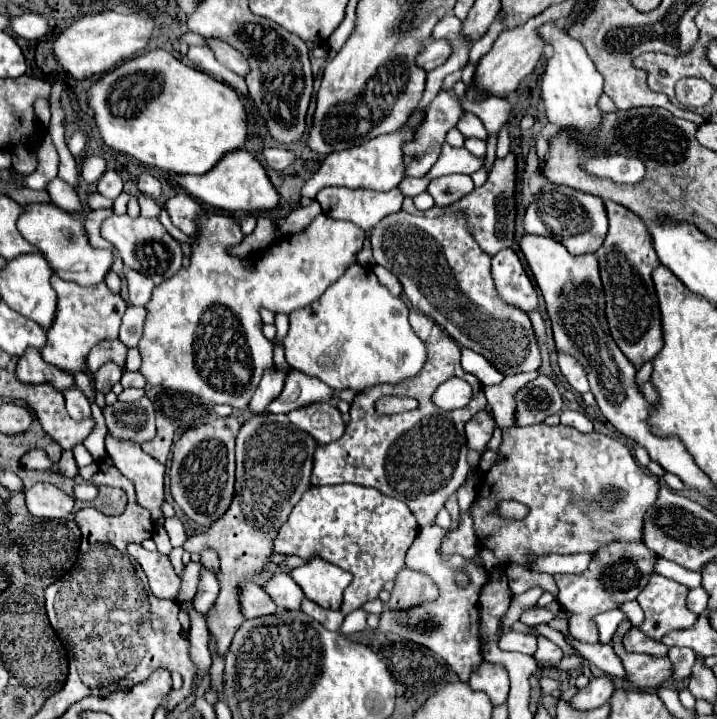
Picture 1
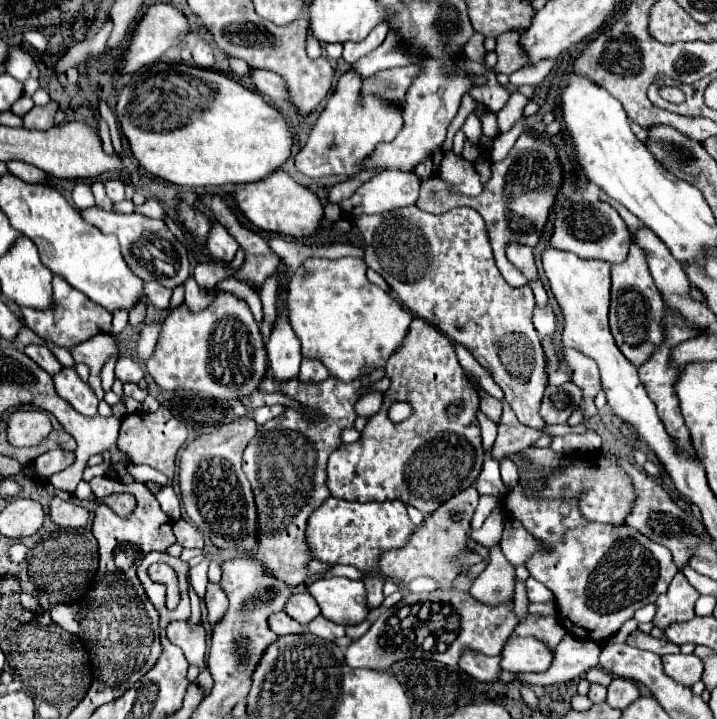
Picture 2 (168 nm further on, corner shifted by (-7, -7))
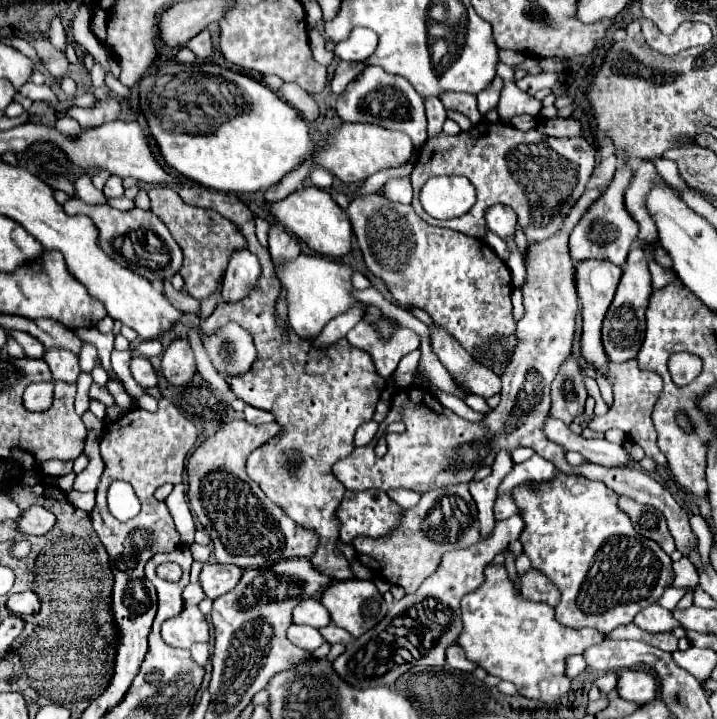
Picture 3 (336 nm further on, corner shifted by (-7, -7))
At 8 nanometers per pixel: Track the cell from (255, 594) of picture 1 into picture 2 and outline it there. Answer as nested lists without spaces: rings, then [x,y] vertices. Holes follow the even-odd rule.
[[[283,610],[271,614],[271,618],[267,618],[267,624],[271,626],[275,634],[301,634],[303,632],[303,626],[295,622],[293,618],[289,618]]]

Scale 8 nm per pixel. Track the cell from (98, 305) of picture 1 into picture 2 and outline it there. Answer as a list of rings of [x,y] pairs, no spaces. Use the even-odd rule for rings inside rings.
[[[53,278],[53,308],[47,312],[35,312],[35,310],[21,310],[21,316],[27,324],[27,328],[31,328],[39,338],[43,338],[45,342],[53,342],[57,346],[63,346],[67,350],[73,350],[75,344],[85,342],[101,332],[109,332],[111,334],[111,312],[91,300],[87,300],[85,294],[81,294],[79,290],[75,290],[73,286],[69,286],[63,278]]]

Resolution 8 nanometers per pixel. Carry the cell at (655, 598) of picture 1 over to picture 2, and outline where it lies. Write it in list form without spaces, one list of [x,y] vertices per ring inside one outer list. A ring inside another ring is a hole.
[[[677,572],[667,592],[661,594],[655,602],[657,612],[655,612],[653,624],[665,632],[665,628],[675,622],[687,622],[695,618],[693,606],[697,598],[699,598],[699,592],[687,582],[687,578],[681,572]]]

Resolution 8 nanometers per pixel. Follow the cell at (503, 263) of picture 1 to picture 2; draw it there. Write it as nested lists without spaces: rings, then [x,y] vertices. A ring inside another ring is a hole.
[[[511,244],[507,248],[507,260],[523,272],[523,276],[527,278],[527,282],[535,282],[539,280],[537,268],[535,268],[535,260],[533,260],[533,250],[529,246],[519,246],[519,244]]]

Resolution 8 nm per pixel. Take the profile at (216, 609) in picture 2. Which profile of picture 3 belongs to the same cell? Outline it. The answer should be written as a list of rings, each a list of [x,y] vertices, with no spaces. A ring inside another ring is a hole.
[[[205,562],[199,574],[201,588],[207,598],[217,598],[221,594],[227,594],[239,584],[239,578],[243,574],[243,568],[239,566],[223,566],[217,562]]]

